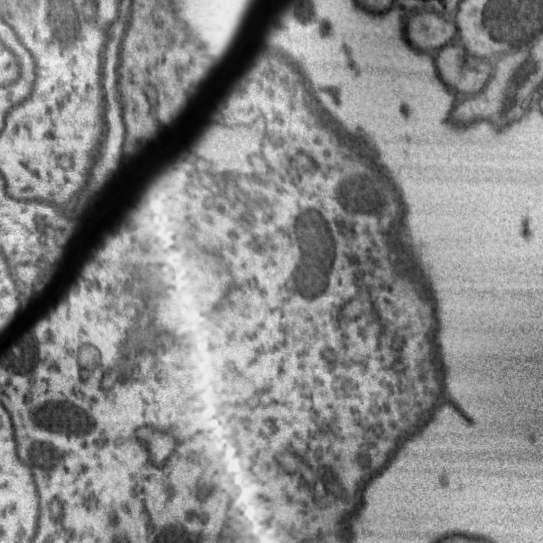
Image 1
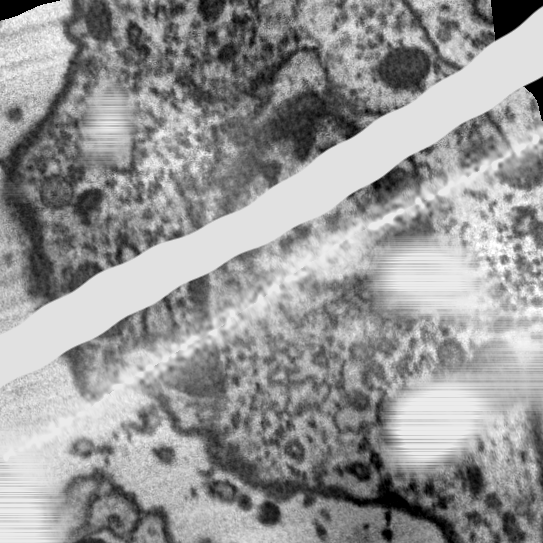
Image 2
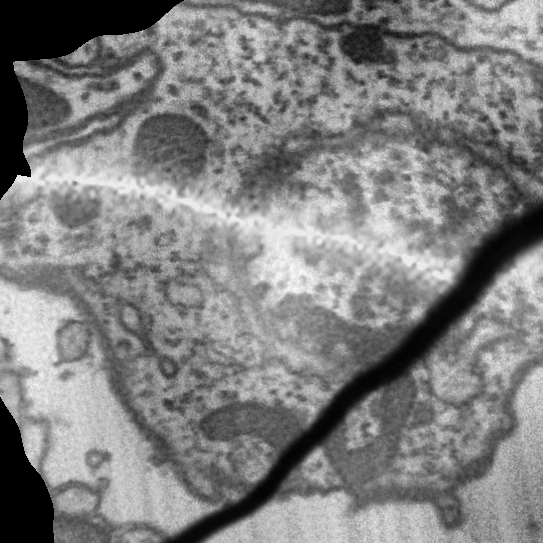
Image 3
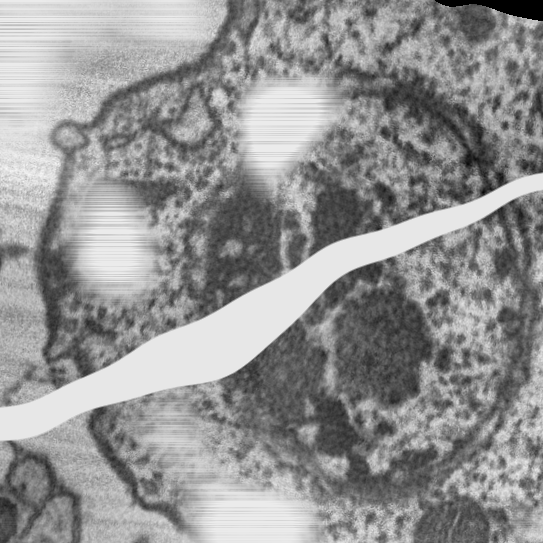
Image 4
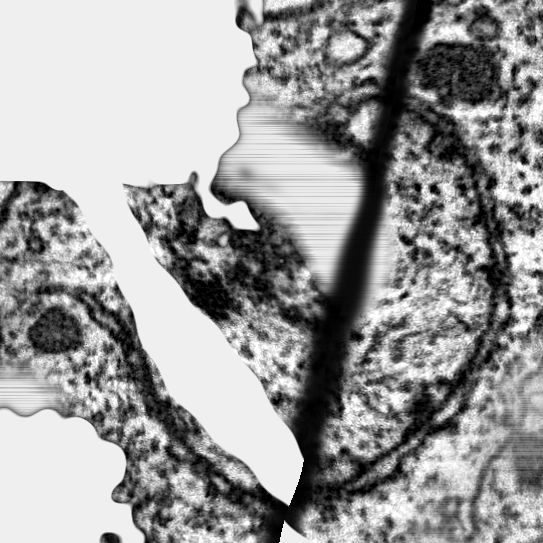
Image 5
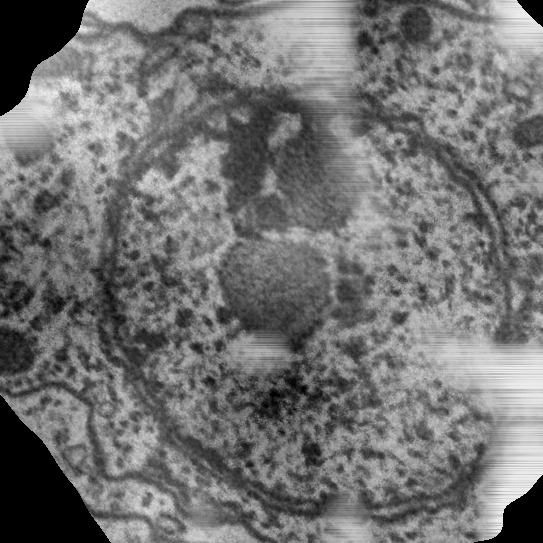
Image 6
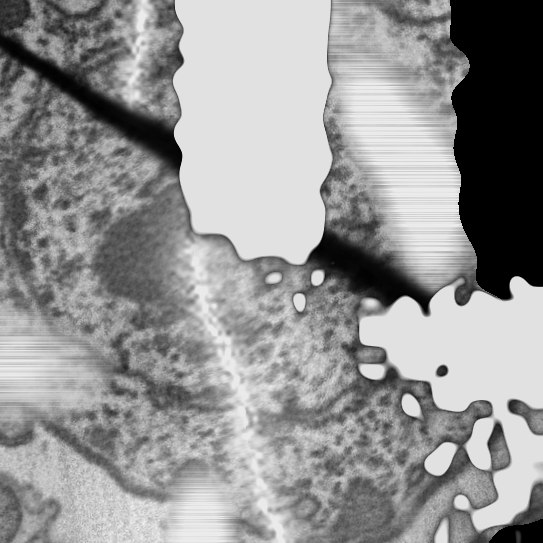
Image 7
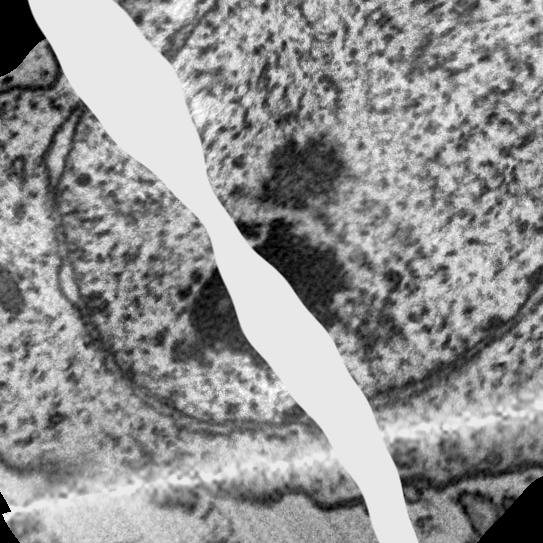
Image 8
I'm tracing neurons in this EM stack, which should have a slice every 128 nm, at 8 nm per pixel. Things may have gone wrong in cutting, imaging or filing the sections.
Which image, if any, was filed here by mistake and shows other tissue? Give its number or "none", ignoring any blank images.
none

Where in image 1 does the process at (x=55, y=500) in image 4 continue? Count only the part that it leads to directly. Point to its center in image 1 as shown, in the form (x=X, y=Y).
(x=430, y=30)

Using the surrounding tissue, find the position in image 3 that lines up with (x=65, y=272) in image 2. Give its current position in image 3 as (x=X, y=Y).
(x=349, y=438)

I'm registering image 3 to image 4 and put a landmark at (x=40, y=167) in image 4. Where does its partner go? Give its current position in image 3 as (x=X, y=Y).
(x=415, y=540)

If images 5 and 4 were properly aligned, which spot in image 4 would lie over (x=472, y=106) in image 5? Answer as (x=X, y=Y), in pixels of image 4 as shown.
(x=465, y=509)

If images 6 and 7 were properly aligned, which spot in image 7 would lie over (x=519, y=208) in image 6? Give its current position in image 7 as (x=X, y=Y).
(x=385, y=388)

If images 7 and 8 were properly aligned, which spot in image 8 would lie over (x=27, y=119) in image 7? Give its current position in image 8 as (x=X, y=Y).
(x=70, y=235)

